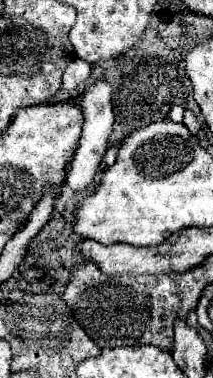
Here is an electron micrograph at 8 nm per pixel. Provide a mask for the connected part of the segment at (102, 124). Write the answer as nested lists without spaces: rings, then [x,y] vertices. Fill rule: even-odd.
[[[97,81],[93,83],[83,97],[79,99],[81,109],[85,113],[85,123],[83,123],[83,135],[81,135],[81,143],[77,153],[71,159],[71,169],[67,173],[67,185],[75,191],[85,189],[87,185],[91,185],[91,177],[97,173],[97,167],[103,159],[103,153],[109,145],[109,131],[111,131],[111,123],[113,123],[113,107],[111,107],[111,87],[105,81]]]

